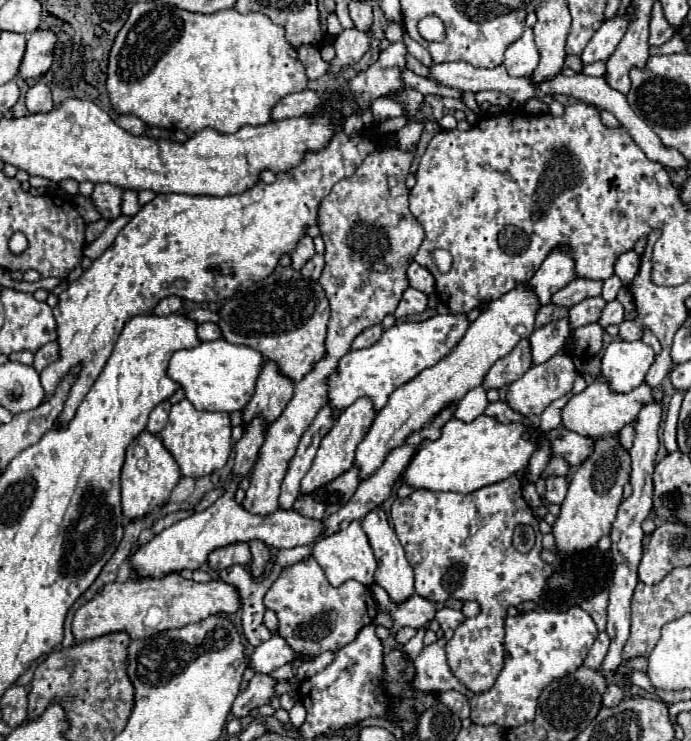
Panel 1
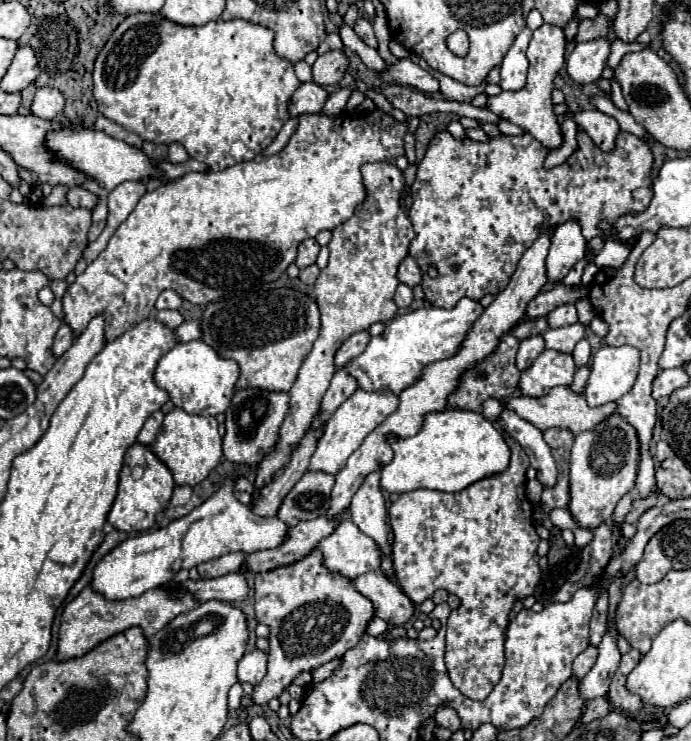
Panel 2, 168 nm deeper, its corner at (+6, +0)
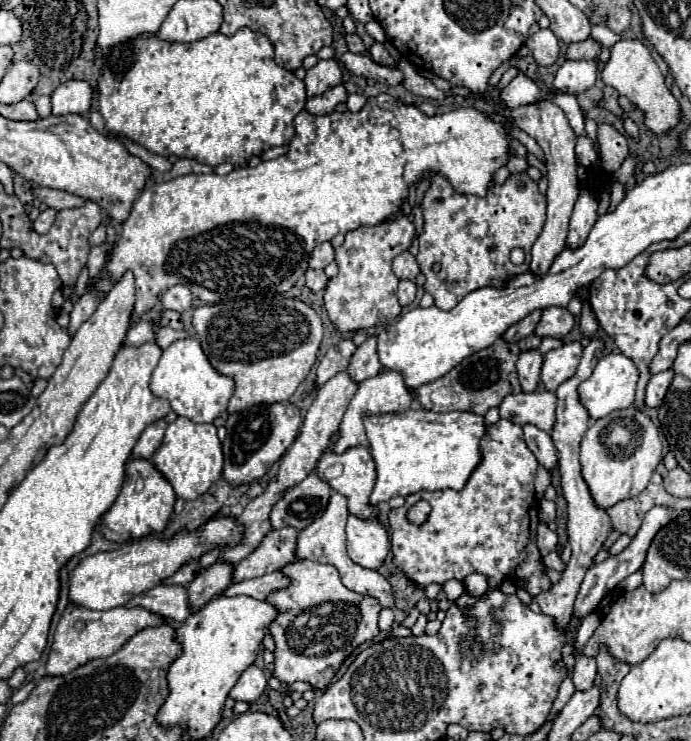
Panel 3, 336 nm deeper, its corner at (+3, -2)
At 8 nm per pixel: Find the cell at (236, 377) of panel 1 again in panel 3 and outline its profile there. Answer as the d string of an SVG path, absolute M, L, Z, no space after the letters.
M189 337L171 343L163 351L159 365L151 377L151 391L153 395L167 399L177 415L187 417L195 423L213 423L217 417L227 417L227 403L235 391L235 381L233 377L215 371L207 361L207 355L203 353L199 341L195 337Z

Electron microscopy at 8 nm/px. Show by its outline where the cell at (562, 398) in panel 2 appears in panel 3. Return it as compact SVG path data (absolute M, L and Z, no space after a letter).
M537 391L507 395L501 403L499 413L503 419L515 421L519 425L531 423L543 431L551 431L555 425L555 409L557 409L555 393Z

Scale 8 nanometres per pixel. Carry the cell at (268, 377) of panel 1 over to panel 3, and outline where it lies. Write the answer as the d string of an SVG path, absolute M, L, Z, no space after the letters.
M261 403L251 405L239 413L231 413L227 417L227 439L223 441L223 455L225 455L225 467L223 477L231 485L251 483L259 477L263 477L269 467L289 449L289 445L295 441L301 425L299 413L295 417L285 415L285 403Z

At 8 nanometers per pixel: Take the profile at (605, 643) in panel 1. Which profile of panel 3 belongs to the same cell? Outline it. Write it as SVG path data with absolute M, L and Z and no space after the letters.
M579 655L573 669L573 683L577 689L589 689L597 677L597 665L593 657Z

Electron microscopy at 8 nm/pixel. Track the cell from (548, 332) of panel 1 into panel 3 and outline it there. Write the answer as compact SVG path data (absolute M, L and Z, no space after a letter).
M537 349L521 351L519 361L517 361L517 373L519 373L519 381L525 393L535 391L535 387L539 385L541 365L543 365L543 355Z

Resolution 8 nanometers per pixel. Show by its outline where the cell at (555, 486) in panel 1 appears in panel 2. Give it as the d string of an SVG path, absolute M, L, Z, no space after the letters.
M504 409L500 415L500 427L504 433L508 433L512 439L516 439L524 447L524 451L530 459L530 465L536 469L538 481L544 487L554 487L558 469L556 469L552 451L542 437L542 431L508 409Z

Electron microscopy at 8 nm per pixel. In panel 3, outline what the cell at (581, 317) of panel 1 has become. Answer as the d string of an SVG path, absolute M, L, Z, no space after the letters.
M547 307L543 311L543 317L535 329L539 337L565 337L575 325L575 317L569 313L569 309L559 307Z

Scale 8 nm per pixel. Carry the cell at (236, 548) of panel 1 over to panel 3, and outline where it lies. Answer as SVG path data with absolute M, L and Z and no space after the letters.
M217 561L211 567L203 569L189 585L189 603L197 609L201 609L205 603L209 603L213 597L221 595L233 581L233 565L227 561Z

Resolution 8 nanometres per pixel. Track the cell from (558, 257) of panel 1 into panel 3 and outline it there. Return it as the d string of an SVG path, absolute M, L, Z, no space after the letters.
M583 189L575 203L573 215L571 215L565 245L571 245L571 249L575 249L575 245L579 245L579 241L583 241L583 237L587 237L587 229L591 229L591 225L595 225L595 217L597 217L597 201L587 189Z

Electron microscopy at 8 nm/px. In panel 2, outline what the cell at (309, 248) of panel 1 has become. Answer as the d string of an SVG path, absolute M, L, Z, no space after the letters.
M306 239L304 243L300 243L300 249L298 249L298 259L296 259L296 265L300 269L316 263L316 257L318 257L318 251L320 251L320 245L316 243L316 239Z

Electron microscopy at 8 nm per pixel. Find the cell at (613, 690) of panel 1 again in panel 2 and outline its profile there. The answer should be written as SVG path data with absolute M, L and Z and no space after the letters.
M598 697L598 699L592 699L584 705L584 713L578 721L578 725L586 725L590 721L596 721L596 719L604 719L606 715L610 713L610 707L608 707L608 699L606 697Z

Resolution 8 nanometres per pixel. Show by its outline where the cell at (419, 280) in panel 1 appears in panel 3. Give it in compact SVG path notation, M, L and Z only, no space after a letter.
M403 251L401 255L397 255L393 259L393 271L399 279L409 279L415 281L415 277L419 275L419 265L415 261L415 257L409 251Z

